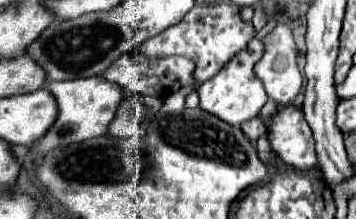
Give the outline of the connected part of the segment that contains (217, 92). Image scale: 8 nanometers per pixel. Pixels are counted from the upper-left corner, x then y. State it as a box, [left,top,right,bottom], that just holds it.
[198,38,268,126]

